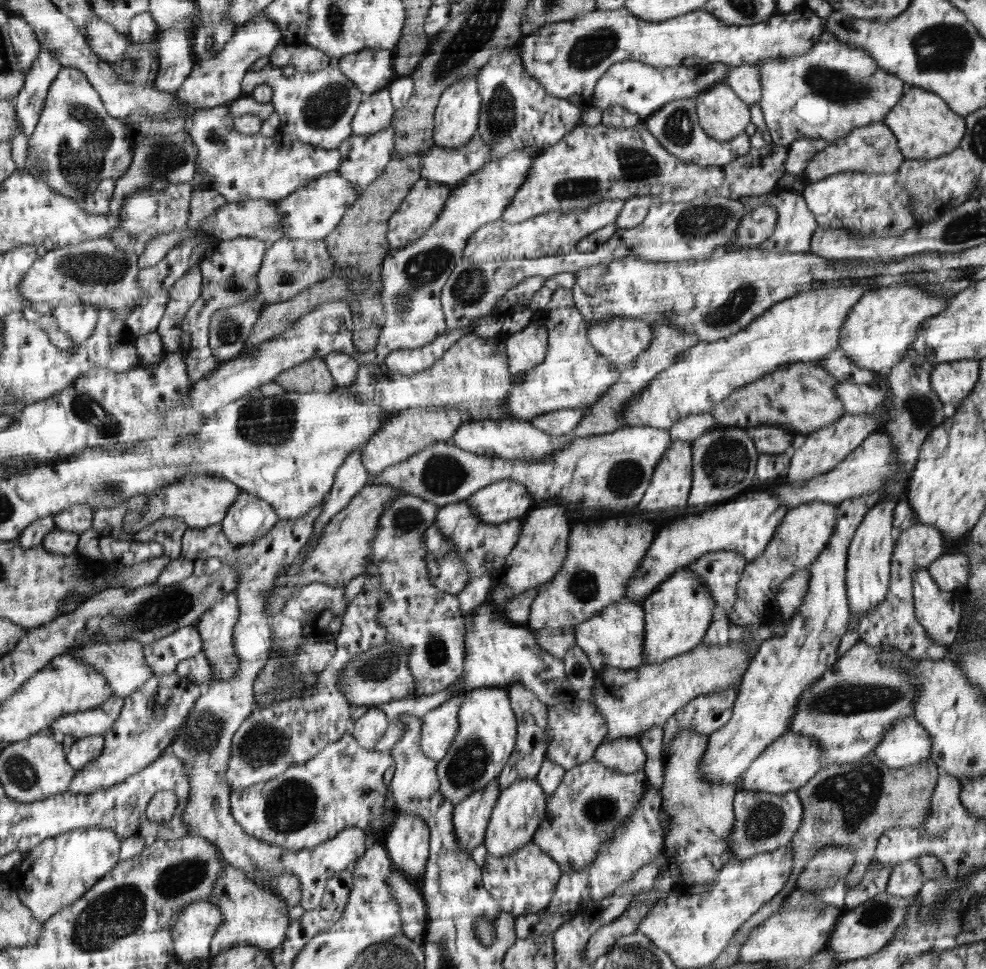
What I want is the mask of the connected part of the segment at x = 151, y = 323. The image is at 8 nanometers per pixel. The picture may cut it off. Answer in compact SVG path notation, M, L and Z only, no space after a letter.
M167 290L154 293L143 304L136 306L130 312L130 316L124 320L123 328L133 336L156 331L168 299L169 292Z

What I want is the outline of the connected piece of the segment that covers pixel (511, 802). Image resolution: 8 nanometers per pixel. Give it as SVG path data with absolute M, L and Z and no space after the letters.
M535 778L517 780L503 790L487 826L484 839L487 855L502 857L528 845L532 836L539 830L540 823L546 818L547 799L546 792Z

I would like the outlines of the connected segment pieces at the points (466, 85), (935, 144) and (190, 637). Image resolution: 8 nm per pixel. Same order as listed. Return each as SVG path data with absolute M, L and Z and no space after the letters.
M468 77L460 79L459 82L452 83L443 92L435 110L435 144L447 149L466 146L477 134L481 106L482 93L479 91L476 77Z
M908 86L882 122L896 135L906 159L930 160L947 155L958 148L966 132L965 117L956 114L943 98L922 87Z
M196 625L179 628L171 635L160 638L156 642L149 645L143 645L144 660L150 665L152 675L175 675L178 664L186 659L191 659L192 656L198 656L203 651L203 639L200 636L199 629Z

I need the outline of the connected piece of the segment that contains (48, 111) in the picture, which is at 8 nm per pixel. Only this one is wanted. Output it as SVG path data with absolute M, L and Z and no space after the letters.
M61 67L49 88L37 125L31 134L27 147L27 158L44 167L44 183L62 196L72 197L78 202L92 194L103 179L120 180L128 172L132 156L132 146L126 139L124 120L112 117L103 104L98 89L87 79L87 75L77 68Z

